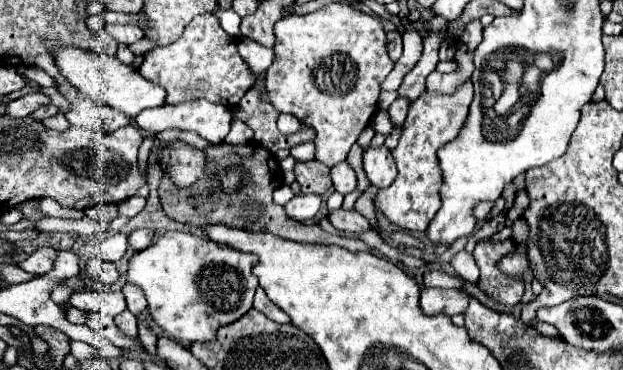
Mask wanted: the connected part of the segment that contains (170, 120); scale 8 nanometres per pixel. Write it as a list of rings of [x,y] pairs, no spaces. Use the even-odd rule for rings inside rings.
[[[194,100],[194,102],[182,102],[182,104],[164,104],[164,106],[160,106],[160,108],[150,108],[150,110],[144,110],[144,112],[140,112],[140,116],[136,116],[134,118],[136,120],[136,124],[140,124],[140,128],[146,132],[146,134],[150,134],[150,136],[154,136],[154,134],[158,134],[158,132],[162,132],[162,130],[166,130],[166,128],[180,128],[180,130],[194,130],[194,132],[198,132],[202,138],[206,138],[208,142],[212,142],[212,144],[220,144],[224,138],[226,138],[226,134],[228,134],[228,130],[230,130],[230,122],[232,122],[232,112],[226,108],[226,106],[222,106],[222,104],[212,104],[212,102],[208,102],[208,100]]]

